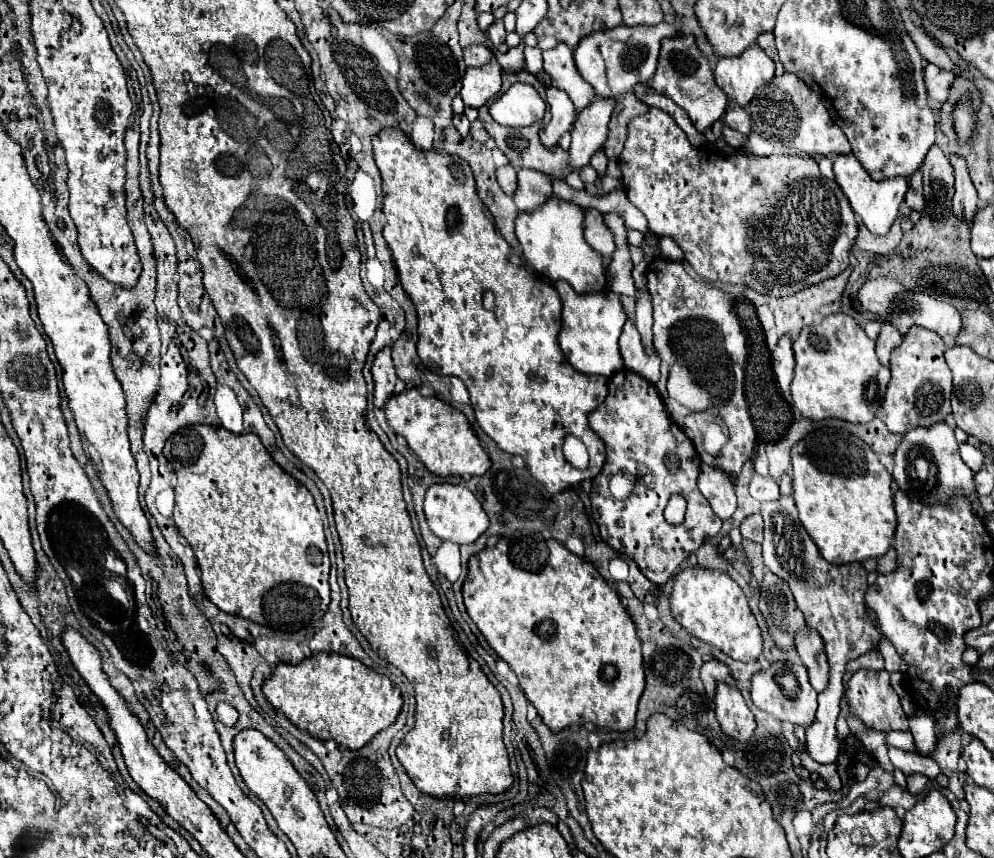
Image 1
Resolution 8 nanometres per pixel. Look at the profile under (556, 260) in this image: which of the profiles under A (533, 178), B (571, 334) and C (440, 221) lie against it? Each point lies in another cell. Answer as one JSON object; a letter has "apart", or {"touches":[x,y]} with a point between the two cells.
{"A":{"touches":[536,206]},"B":{"touches":[576,290]},"C":{"touches":[534,271]}}

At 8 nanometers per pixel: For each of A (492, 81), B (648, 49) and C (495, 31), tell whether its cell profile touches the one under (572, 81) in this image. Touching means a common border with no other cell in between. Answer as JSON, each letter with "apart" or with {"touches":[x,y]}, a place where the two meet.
{"A":"apart","B":{"touches":[581,74]},"C":"apart"}

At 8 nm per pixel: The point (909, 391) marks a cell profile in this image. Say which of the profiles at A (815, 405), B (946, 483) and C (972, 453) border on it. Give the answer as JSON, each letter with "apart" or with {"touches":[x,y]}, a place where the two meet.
{"A":{"touches":[886,388]},"B":{"touches":[922,426]},"C":"apart"}

